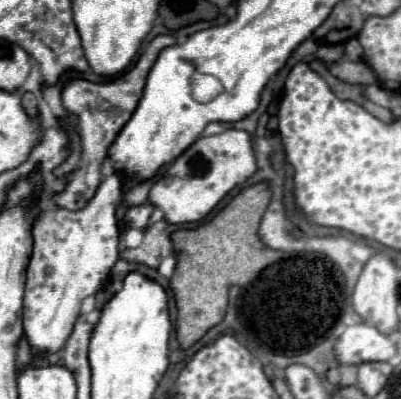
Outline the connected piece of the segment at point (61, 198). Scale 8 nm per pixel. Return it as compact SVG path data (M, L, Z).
M159 34L151 40L149 50L145 50L137 64L123 76L111 80L111 82L103 82L103 84L91 84L87 80L71 80L65 88L63 88L63 104L67 108L69 114L73 114L75 118L75 126L81 134L81 164L79 168L69 176L65 190L57 192L53 196L55 204L67 210L81 210L95 194L99 182L101 182L101 166L107 158L107 148L109 144L115 140L115 136L119 134L119 130L127 124L127 120L131 118L131 114L135 112L139 98L143 94L145 88L145 80L147 74L151 70L151 66L155 64L159 52L167 46L173 46L177 42L175 36L171 34Z

